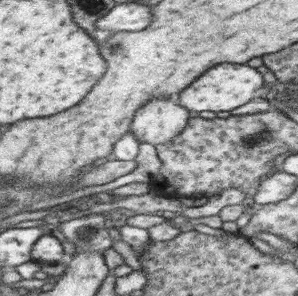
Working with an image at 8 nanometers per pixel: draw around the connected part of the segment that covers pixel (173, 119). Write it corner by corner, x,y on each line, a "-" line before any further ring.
154,98
137,111
132,132
142,143
168,144
180,137
192,116
177,98

